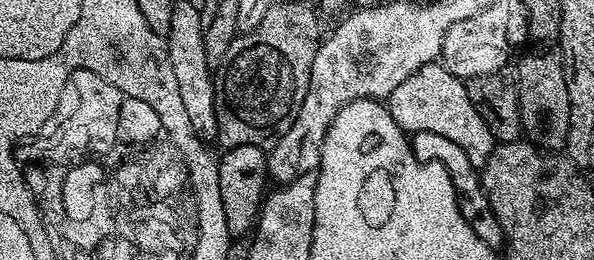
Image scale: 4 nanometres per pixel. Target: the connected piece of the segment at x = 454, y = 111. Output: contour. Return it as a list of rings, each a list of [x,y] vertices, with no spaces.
[[[443,63],[424,64],[406,82],[394,86],[394,90],[386,97],[388,113],[398,122],[405,133],[429,132],[442,134],[442,138],[450,138],[470,158],[477,170],[483,168],[496,148],[498,141],[490,134],[490,126],[482,122],[482,114],[470,102],[468,85],[461,77],[450,74]]]

